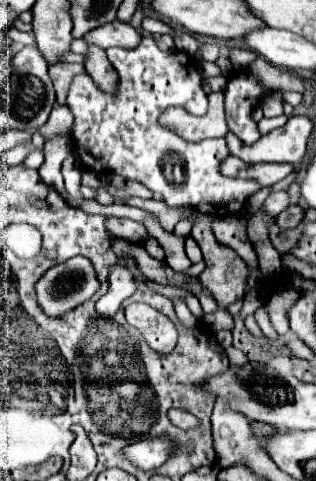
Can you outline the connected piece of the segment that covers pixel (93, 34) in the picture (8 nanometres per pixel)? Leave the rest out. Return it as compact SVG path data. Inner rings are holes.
M114 20L105 24L103 28L95 28L89 30L83 40L87 44L95 44L103 50L111 48L111 46L119 46L119 48L135 48L141 42L141 34L135 28L129 28L125 22Z

